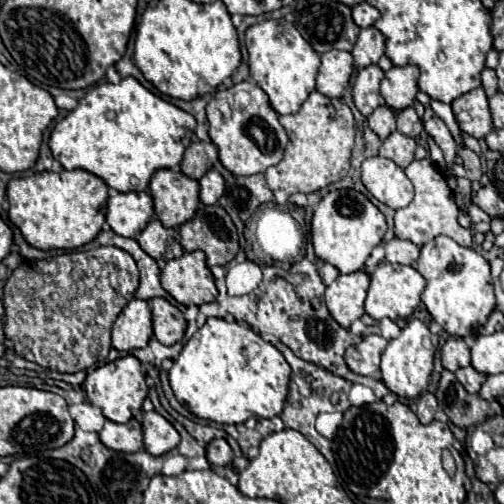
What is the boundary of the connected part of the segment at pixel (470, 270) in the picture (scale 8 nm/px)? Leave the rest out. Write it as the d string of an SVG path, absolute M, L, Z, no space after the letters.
M439 235L421 247L421 257L417 259L415 269L427 281L421 301L425 303L433 321L437 321L455 339L477 337L481 327L487 323L487 317L495 309L495 293L487 259L481 253Z

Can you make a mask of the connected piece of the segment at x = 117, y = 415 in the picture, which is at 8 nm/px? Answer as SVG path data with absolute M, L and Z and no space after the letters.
M133 355L115 359L111 363L105 363L105 365L97 367L97 369L93 369L91 373L87 373L85 391L87 391L89 403L99 407L101 413L109 421L127 423L127 421L131 421L133 417L139 415L141 405L143 405L143 401L147 397L147 385L145 385L145 375L141 371L141 363Z

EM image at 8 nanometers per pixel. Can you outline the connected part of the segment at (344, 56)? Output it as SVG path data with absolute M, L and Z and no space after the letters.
M331 49L321 55L317 91L327 97L341 97L353 73L353 57L347 51Z

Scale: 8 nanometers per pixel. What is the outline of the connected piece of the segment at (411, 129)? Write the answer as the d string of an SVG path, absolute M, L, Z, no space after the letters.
M407 107L397 115L397 131L407 137L417 137L423 131L423 121L417 117L413 107Z

